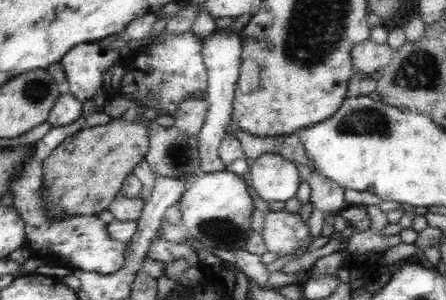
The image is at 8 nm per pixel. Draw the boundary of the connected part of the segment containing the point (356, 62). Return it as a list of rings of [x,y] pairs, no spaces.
[[[368,38],[351,48],[353,70],[367,76],[376,70],[381,71],[391,61],[393,52],[386,42],[376,44]]]

